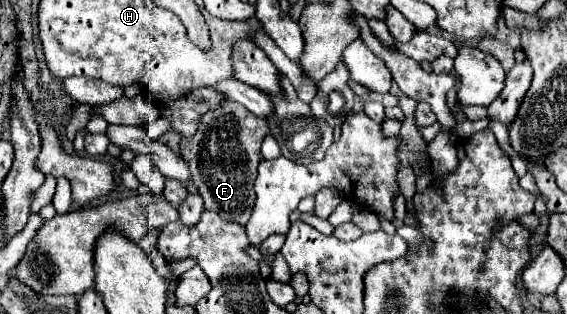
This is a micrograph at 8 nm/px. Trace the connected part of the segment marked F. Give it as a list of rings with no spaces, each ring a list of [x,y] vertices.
[[[232,100],[202,116],[198,132],[192,138],[180,140],[180,154],[190,164],[192,182],[204,198],[206,210],[220,214],[220,218],[236,224],[246,224],[254,208],[254,180],[256,168],[262,160],[260,144],[268,134],[268,122],[256,118],[244,106]]]

